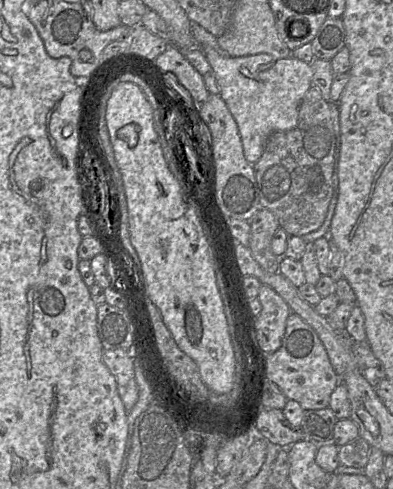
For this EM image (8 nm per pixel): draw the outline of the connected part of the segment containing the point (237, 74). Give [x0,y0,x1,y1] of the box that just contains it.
[201,48,312,164]

